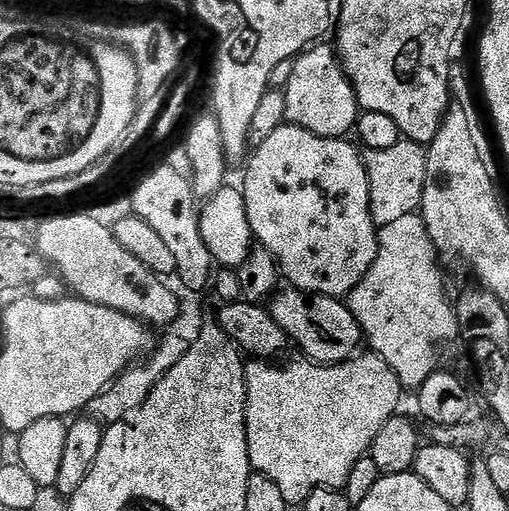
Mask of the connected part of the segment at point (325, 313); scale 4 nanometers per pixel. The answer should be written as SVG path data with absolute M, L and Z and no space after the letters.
M294 287L284 288L269 301L269 312L277 319L277 327L285 331L288 342L300 349L302 356L316 365L340 365L342 361L350 361L360 352L359 344L364 344L365 338L357 319L353 319L350 304L344 303L338 297L326 297L320 293L305 293Z

